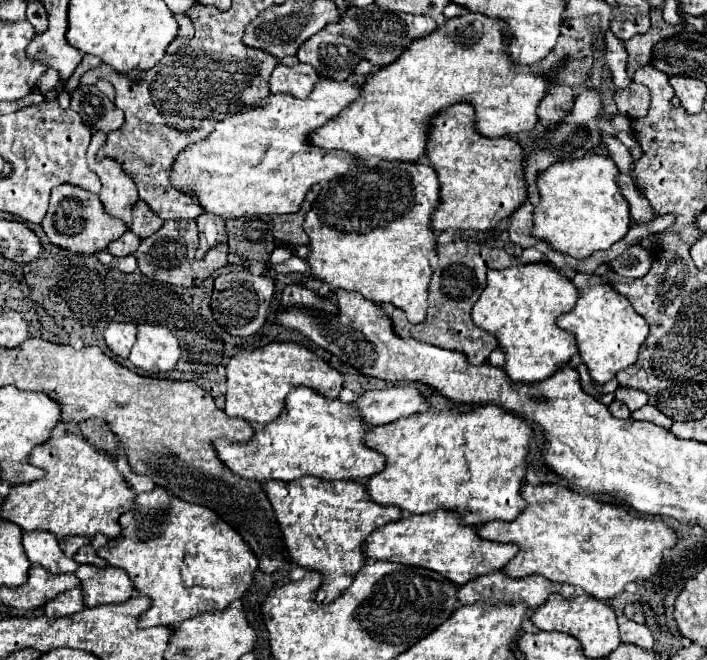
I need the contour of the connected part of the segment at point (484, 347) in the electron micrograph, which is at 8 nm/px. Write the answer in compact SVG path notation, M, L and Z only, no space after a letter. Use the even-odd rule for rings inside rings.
M456 240L450 244L440 244L438 246L438 256L440 256L440 266L432 274L430 282L430 296L428 296L428 318L424 324L410 326L402 310L394 310L392 314L392 324L396 328L398 336L414 336L416 340L440 346L440 348L452 348L468 354L468 360L472 364L482 364L492 350L498 348L496 336L490 332L478 328L472 322L472 306L478 300L478 294L486 286L486 274L488 270L496 268L508 268L512 266L512 256L506 250L498 248L488 248L476 242L466 242L466 240Z

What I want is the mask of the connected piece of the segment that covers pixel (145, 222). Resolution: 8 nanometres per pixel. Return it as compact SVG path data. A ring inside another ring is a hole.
M138 200L132 208L132 224L130 230L134 234L138 234L140 238L146 238L150 234L154 234L158 228L162 228L164 220L142 200Z

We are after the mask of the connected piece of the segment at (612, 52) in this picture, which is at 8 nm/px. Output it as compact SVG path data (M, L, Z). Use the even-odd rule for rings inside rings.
M610 28L604 32L602 52L614 86L628 88L632 84L632 78L628 74L628 50L624 48L624 40L620 40Z

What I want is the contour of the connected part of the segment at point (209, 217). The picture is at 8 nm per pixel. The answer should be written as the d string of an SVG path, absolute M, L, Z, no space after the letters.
M202 214L196 218L198 228L200 228L200 248L196 256L204 256L206 250L212 246L226 242L226 228L224 228L224 218L216 214Z

